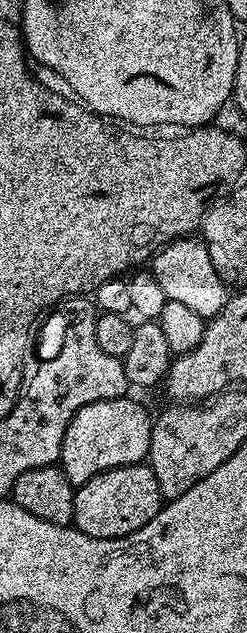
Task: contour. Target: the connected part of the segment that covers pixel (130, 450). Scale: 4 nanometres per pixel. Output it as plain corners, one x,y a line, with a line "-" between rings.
130,398
89,403
76,413
76,417
72,417
64,433
60,460
62,472
70,483
81,485
108,469
141,463
149,456
152,415

